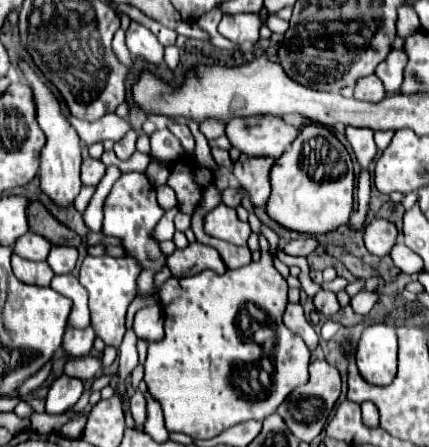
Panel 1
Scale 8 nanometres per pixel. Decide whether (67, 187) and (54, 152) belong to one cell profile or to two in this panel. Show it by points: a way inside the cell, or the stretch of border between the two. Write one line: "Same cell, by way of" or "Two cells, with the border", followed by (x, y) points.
Same cell, by way of (63, 184)

